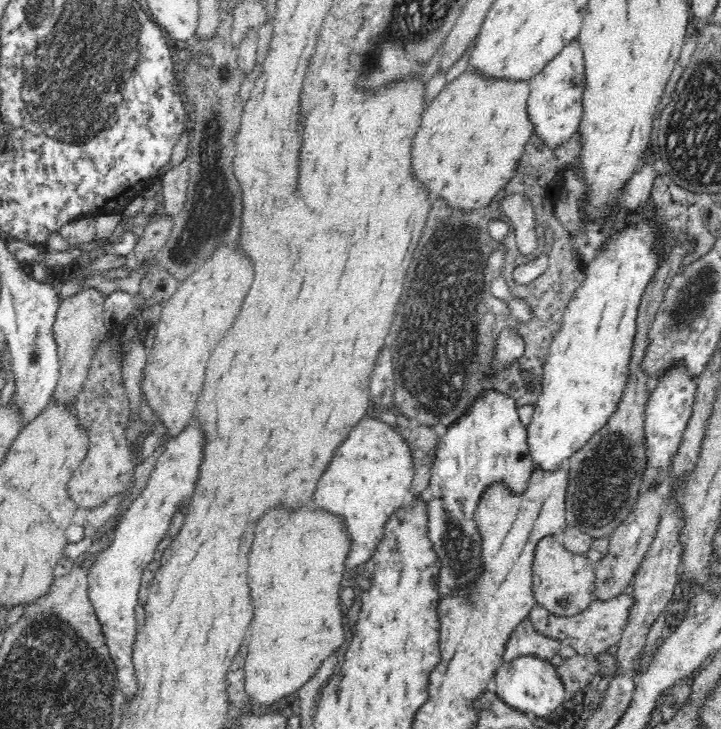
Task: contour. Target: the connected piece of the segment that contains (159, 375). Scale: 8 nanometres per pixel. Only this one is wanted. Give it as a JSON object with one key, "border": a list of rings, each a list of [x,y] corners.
{"border":[[[222,246],[216,254],[212,255],[200,268],[197,268],[188,278],[179,281],[176,290],[164,300],[164,306],[161,310],[160,320],[156,325],[156,336],[152,342],[150,356],[147,356],[146,363],[143,368],[143,377],[141,379],[140,392],[144,396],[146,406],[152,410],[152,414],[160,420],[160,424],[164,428],[168,428],[166,432],[173,439],[180,436],[190,418],[192,412],[196,408],[196,398],[202,390],[202,382],[204,382],[204,370],[206,370],[206,362],[212,354],[212,350],[216,348],[218,340],[226,334],[226,330],[232,326],[244,294],[248,292],[250,284],[252,284],[252,266],[250,262],[237,252],[236,248],[228,248]]]}

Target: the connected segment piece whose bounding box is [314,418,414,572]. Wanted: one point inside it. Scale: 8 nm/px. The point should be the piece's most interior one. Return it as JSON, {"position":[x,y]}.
{"position":[369,478]}

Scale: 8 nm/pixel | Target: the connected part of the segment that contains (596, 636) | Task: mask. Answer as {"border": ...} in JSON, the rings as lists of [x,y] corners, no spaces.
{"border":[[[620,592],[620,594],[612,596],[608,600],[594,599],[584,612],[571,617],[558,616],[542,606],[530,611],[528,617],[538,630],[564,641],[564,644],[572,646],[577,654],[594,655],[607,652],[610,646],[617,645],[620,642],[624,629],[630,622],[634,605],[635,596],[633,594]]]}

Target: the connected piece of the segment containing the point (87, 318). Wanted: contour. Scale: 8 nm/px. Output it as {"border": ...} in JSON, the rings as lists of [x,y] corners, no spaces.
{"border":[[[94,287],[81,290],[60,300],[54,318],[52,335],[58,357],[58,378],[52,390],[52,396],[50,396],[52,405],[58,405],[62,409],[74,406],[77,396],[89,380],[95,351],[107,335],[107,315],[104,312],[104,303],[105,297]]]}

